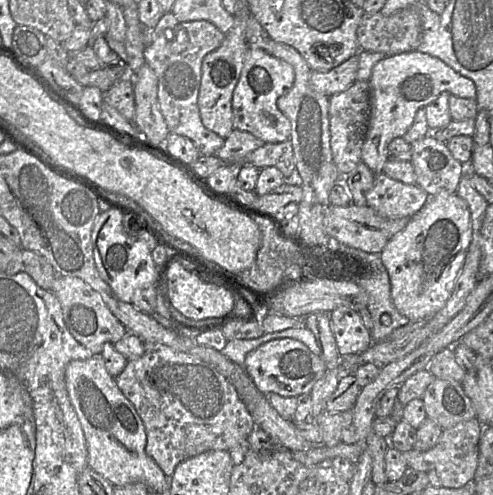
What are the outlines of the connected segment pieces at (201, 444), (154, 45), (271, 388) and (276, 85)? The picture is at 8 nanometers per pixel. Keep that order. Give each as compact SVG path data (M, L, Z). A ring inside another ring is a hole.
M144 343L144 347L144 354L128 360L115 382L143 421L147 435L147 454L167 477L171 477L176 466L188 458L210 450L229 452L240 443L247 443L248 436L256 427L255 422L235 388L223 375L201 359L166 345Z
M165 12L154 27L152 43L144 49L145 63L153 69L157 76L158 103L169 131L189 138L198 149L200 155L205 156L214 156L216 151L223 146L225 139L205 128L201 121L197 103L202 75L201 67L204 57L217 49L222 44L224 38L225 34L209 21L198 20L179 22L173 13ZM179 23L181 24L181 28L186 31L189 42L186 50L179 54L174 54L170 49L171 40L168 40L166 36L167 34L170 34L171 30Z
M292 338L270 340L250 351L245 358L244 369L260 392L276 393L283 397L297 397L309 393L325 372L321 356L312 353L302 342Z
M248 46L239 80L232 95L233 128L246 131L264 143L280 143L290 139L289 120L277 107L277 99L294 84L294 69L261 48Z

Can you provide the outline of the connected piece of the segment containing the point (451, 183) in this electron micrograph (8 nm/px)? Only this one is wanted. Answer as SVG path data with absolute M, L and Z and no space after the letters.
M428 134L411 143L411 160L416 184L430 196L441 191L455 193L466 166L456 160L446 143Z

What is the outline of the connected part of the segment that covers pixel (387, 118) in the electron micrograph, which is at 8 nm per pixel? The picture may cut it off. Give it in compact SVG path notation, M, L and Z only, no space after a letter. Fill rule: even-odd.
M418 51L384 57L374 65L368 82L370 117L366 138L361 149L361 161L374 175L383 172L383 166L390 158L389 143L395 138L402 137L409 130L418 109L424 108L445 91L461 98L476 99L476 86L472 80L460 75L440 59Z

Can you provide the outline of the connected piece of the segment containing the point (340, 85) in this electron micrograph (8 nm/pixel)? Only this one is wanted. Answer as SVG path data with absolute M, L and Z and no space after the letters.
M358 54L327 72L311 72L310 85L327 97L340 93L356 82Z

